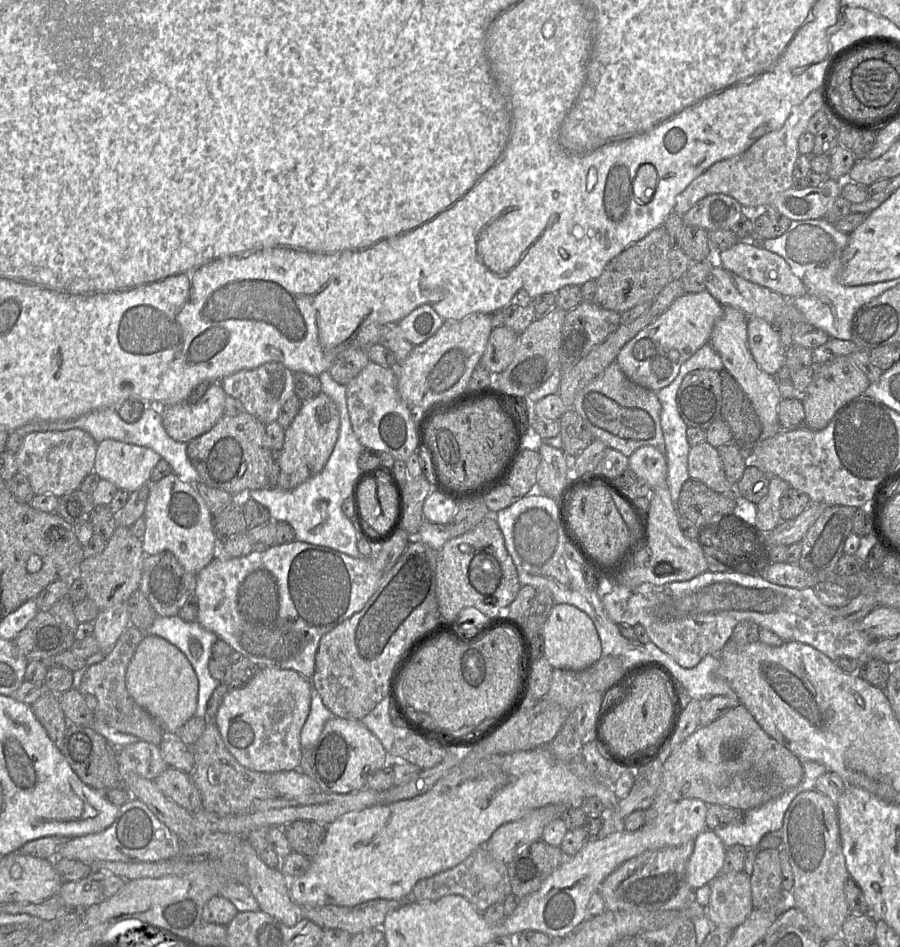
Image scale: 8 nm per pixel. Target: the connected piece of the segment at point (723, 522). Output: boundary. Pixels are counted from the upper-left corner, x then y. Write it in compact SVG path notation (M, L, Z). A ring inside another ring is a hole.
M733 514L725 515L701 528L697 541L703 548L705 555L710 555L731 570L727 572L761 575L762 571L772 564L764 534L756 525L751 526Z

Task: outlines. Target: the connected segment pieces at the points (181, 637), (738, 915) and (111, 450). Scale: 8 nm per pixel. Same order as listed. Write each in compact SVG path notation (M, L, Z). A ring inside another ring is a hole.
M158 615L146 633L166 639L186 655L198 678L198 698L195 716L205 718L208 700L215 688L220 684L218 680L211 676L208 669L208 662L212 655L212 646L219 637L215 633L205 629L197 621L188 622L178 615L169 617Z
M744 871L719 873L709 886L708 919L712 926L734 930L754 909L750 876Z
M105 439L97 444L94 472L101 479L112 482L118 489L132 493L150 482L151 471L160 460L161 456L150 448Z

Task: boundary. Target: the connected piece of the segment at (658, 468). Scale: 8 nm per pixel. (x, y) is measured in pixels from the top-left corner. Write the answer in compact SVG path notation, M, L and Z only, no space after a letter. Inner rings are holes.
M642 446L628 457L628 468L651 489L667 483L667 459L653 446Z

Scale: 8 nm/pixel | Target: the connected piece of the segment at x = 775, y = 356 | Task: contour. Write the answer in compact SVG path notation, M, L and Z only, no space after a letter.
M748 318L749 350L758 366L769 375L776 376L785 362L780 336L775 327L760 318Z

